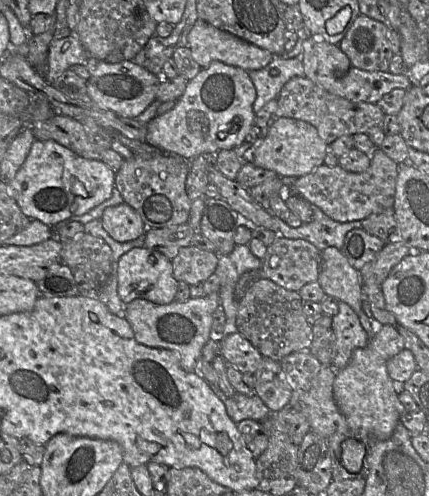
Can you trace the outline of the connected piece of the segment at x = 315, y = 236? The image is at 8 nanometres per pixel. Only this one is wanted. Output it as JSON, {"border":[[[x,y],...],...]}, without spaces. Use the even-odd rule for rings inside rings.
{"border":[[[312,205],[313,219],[294,228],[277,217],[272,210],[268,211],[274,218],[279,236],[289,239],[303,239],[312,243],[321,252],[328,247],[341,250],[348,232],[362,228],[362,221],[340,223],[327,216],[318,206]]]}

